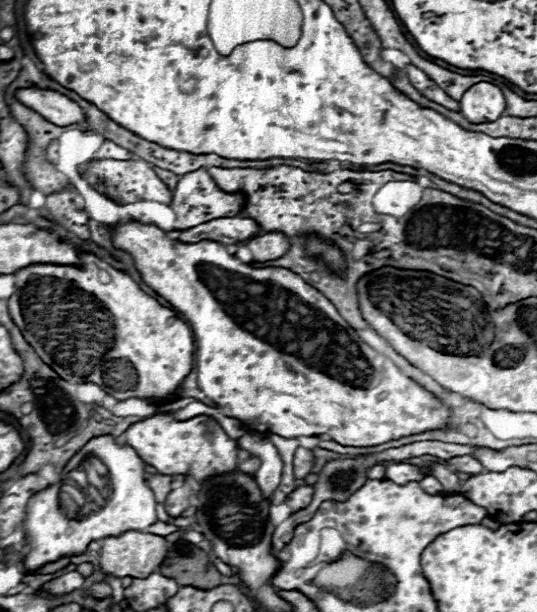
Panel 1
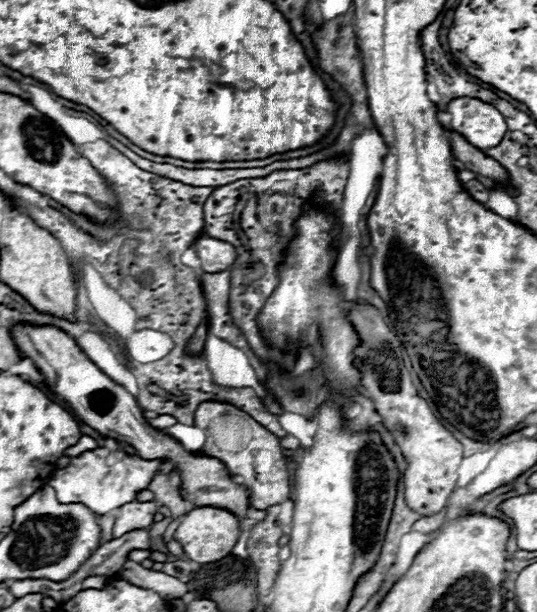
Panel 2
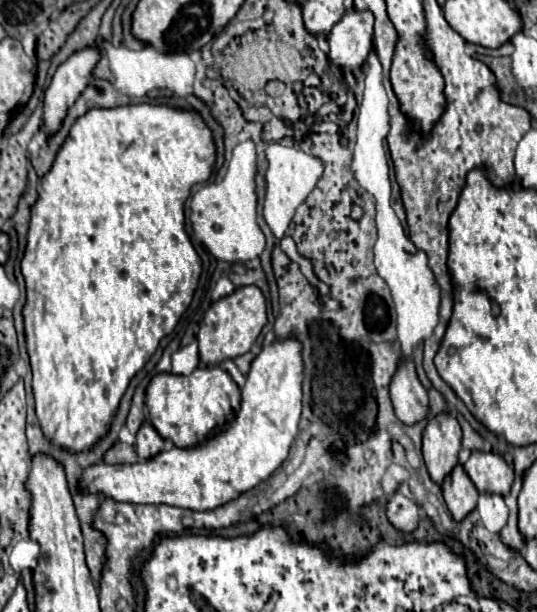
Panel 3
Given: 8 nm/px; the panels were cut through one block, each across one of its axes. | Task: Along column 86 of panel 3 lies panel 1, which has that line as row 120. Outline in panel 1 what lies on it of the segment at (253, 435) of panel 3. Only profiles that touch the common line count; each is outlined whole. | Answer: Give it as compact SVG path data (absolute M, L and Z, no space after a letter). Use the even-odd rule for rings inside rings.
M478 82L468 88L460 100L460 110L472 124L482 124L486 120L496 120L504 114L506 100L498 86L490 82Z

